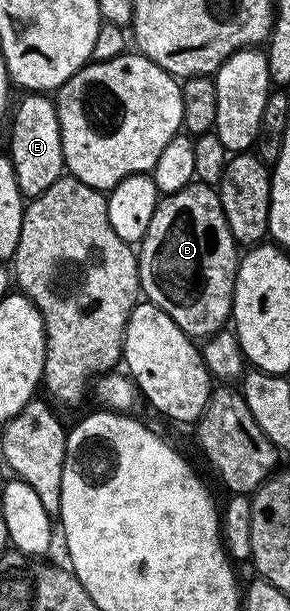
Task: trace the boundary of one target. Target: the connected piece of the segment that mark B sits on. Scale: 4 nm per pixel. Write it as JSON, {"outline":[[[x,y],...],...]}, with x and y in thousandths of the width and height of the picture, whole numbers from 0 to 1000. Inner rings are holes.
{"outline":[[[672,296],[607,316],[559,319],[469,416],[486,481],[566,506],[566,512],[579,512],[579,519],[593,519],[593,525],[607,525],[607,532],[621,532],[659,555],[707,558],[797,527],[828,404],[807,396],[800,375],[786,375],[766,331],[734,304]]]}

